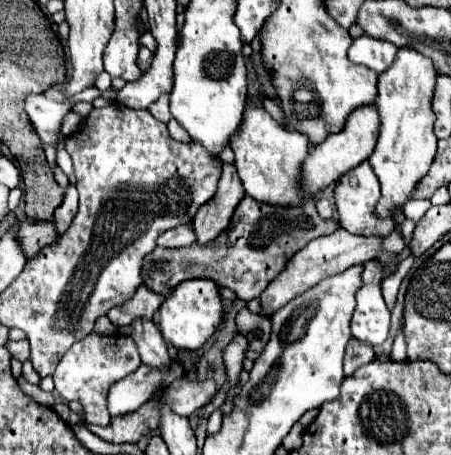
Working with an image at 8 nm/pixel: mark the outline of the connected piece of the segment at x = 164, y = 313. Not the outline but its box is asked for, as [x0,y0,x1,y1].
[159,280,221,350]

